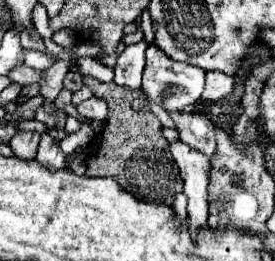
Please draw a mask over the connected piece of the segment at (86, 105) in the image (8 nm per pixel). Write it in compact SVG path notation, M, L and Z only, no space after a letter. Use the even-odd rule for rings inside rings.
M95 95L87 101L81 101L77 105L77 111L87 119L95 119L95 121L105 121L107 119L107 103L101 97L95 97Z

